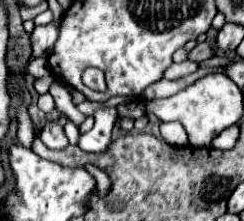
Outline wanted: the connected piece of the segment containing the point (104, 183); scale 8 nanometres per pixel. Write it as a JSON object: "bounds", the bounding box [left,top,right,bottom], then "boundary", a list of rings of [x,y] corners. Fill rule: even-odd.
{"bounds":[84,165,112,197],"boundary":[[[86,165],[84,169],[86,169],[94,179],[96,179],[96,183],[98,183],[98,185],[96,185],[96,191],[98,191],[100,197],[104,197],[104,195],[110,191],[110,187],[112,187],[110,177],[108,177],[102,169],[96,169],[96,167],[92,167],[92,165]]]}

